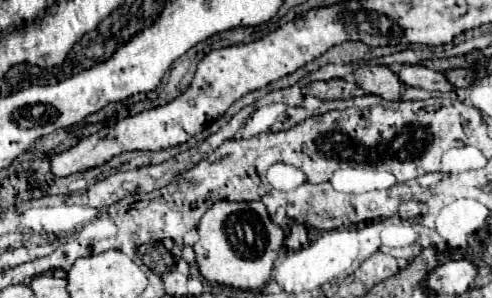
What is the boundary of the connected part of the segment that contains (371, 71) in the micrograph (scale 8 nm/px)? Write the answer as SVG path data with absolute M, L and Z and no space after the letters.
M359 66L353 72L355 82L367 94L377 94L385 100L399 100L401 98L401 82L397 74L389 70L389 66Z

